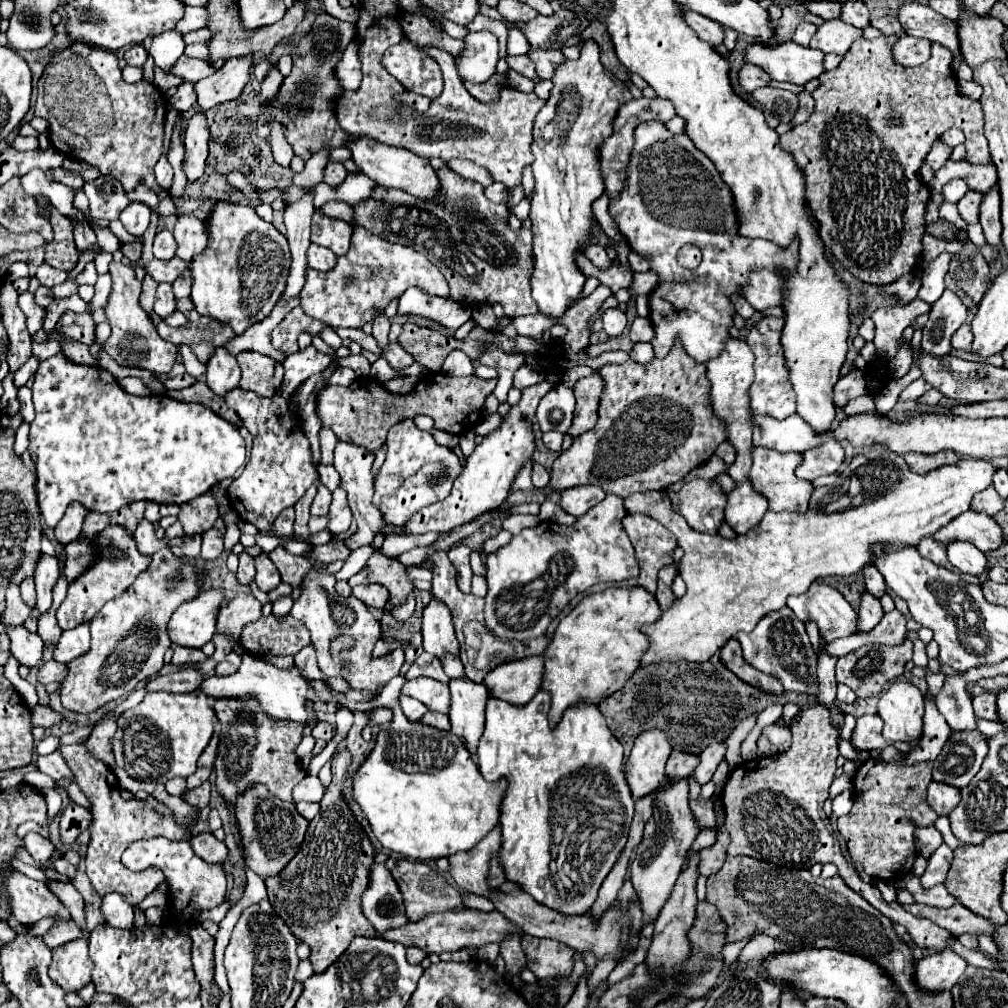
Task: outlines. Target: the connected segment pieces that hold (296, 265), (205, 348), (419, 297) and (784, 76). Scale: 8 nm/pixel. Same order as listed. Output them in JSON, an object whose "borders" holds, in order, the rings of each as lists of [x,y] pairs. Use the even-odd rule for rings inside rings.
{"borders":[[[[303,197],[295,203],[291,203],[289,207],[285,207],[285,227],[287,227],[287,241],[289,241],[289,247],[291,247],[291,255],[293,255],[293,263],[291,263],[291,269],[289,269],[289,283],[285,287],[285,295],[281,299],[287,299],[287,297],[295,297],[301,293],[301,283],[305,283],[305,269],[307,269],[307,247],[311,245],[309,241],[309,227],[311,227],[311,215],[315,211],[315,205],[313,205],[313,197]]],[[[199,317],[197,321],[189,321],[185,327],[171,329],[169,341],[175,341],[177,345],[189,345],[197,359],[205,365],[209,357],[215,353],[215,349],[225,345],[225,341],[233,337],[233,331],[221,327],[217,321]]],[[[409,287],[399,297],[399,313],[413,313],[433,319],[451,333],[457,331],[467,319],[471,319],[471,309],[467,305],[461,305],[453,299],[437,299],[435,295],[425,295],[423,291],[417,291],[417,287]]],[[[793,41],[771,47],[753,43],[751,47],[747,47],[745,57],[747,63],[759,63],[761,67],[765,67],[765,71],[769,71],[775,81],[789,81],[795,85],[805,85],[807,81],[825,73],[823,59],[823,51],[801,47]]]]}

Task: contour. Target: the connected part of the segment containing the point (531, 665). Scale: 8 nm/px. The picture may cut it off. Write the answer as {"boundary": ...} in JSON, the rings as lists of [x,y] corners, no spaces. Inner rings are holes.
{"boundary":[[[539,655],[503,663],[493,671],[489,671],[483,683],[489,689],[489,697],[523,707],[539,691],[541,675],[543,675],[543,663]]]}

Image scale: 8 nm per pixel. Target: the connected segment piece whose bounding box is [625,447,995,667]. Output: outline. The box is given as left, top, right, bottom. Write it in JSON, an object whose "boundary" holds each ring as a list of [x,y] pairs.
{"boundary":[[[877,447],[865,455],[853,457],[853,461],[839,473],[833,485],[815,487],[807,513],[767,511],[757,527],[753,527],[745,535],[737,535],[735,539],[723,539],[721,535],[705,535],[693,531],[687,521],[671,507],[665,491],[629,495],[625,499],[627,513],[641,513],[659,521],[677,535],[677,543],[685,551],[679,575],[687,583],[687,593],[675,599],[675,603],[665,613],[661,613],[655,623],[643,627],[643,633],[649,637],[649,649],[641,657],[641,667],[665,661],[709,661],[739,631],[753,631],[761,617],[771,611],[779,611],[789,595],[801,595],[801,591],[809,589],[809,585],[821,577],[849,577],[861,571],[863,565],[869,565],[869,547],[873,543],[885,543],[889,545],[889,549],[893,549],[903,545],[917,545],[923,537],[937,533],[949,521],[969,511],[973,495],[991,485],[993,471],[995,467],[989,461],[961,459],[959,463],[941,467],[941,471],[931,471],[929,475],[911,475],[901,455],[893,455],[893,451]]]}

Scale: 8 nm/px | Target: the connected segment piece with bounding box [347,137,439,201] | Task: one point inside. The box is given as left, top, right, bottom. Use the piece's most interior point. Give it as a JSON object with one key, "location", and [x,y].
{"location":[389,166]}

